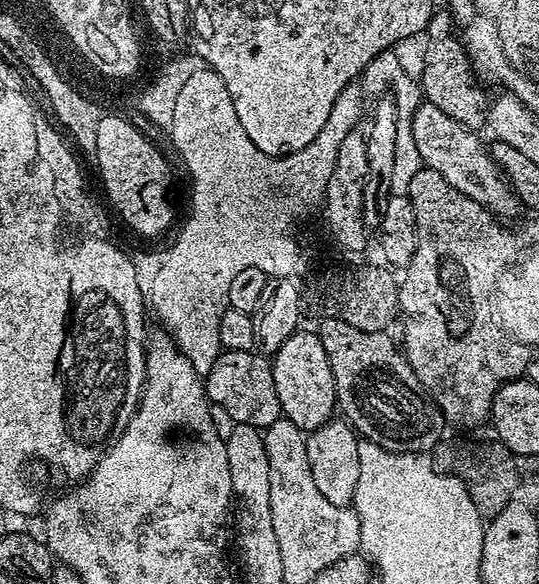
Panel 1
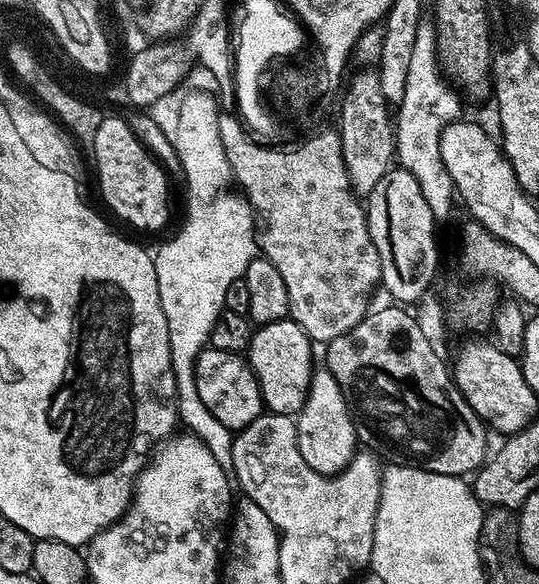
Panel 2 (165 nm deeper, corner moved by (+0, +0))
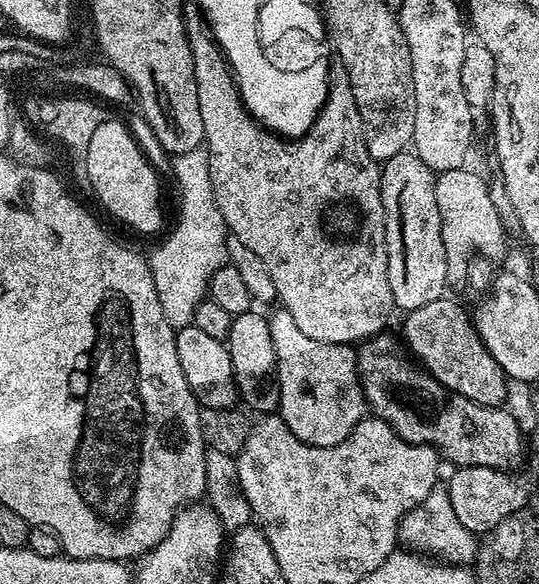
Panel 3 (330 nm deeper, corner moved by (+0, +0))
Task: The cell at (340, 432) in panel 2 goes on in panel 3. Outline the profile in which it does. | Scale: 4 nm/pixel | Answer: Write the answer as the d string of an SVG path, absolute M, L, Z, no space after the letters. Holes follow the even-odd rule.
M283 310L268 316L274 338L276 377L280 383L278 415L297 438L314 446L334 446L345 440L366 416L366 401L356 368L357 349L350 344L317 342L302 334L294 318Z

